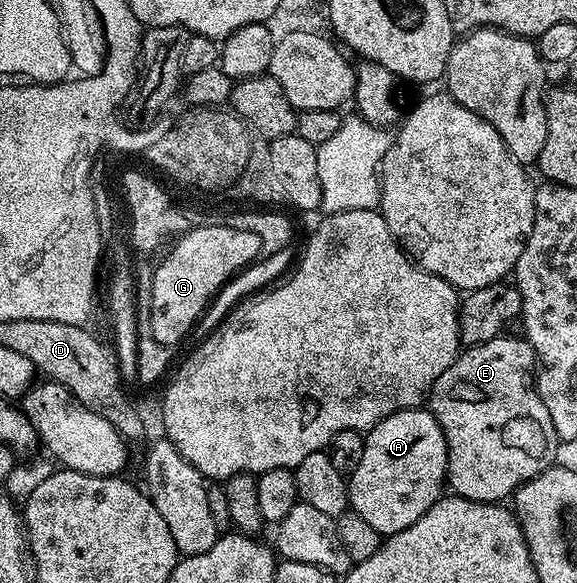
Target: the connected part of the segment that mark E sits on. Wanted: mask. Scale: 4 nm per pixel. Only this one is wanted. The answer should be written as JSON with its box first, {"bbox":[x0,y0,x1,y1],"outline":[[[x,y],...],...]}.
{"bbox":[429,336,561,502],"outline":[[[507,336],[464,348],[454,363],[441,371],[429,394],[431,414],[437,419],[447,444],[446,484],[454,496],[470,501],[506,502],[529,479],[552,468],[561,448],[553,419],[536,389],[537,362],[533,347],[522,336]]]}

